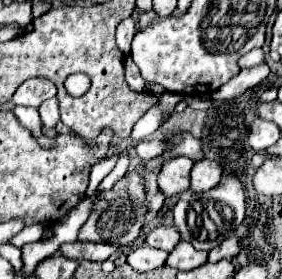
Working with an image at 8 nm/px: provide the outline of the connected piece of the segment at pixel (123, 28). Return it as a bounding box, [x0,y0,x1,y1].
[117,17,135,55]

